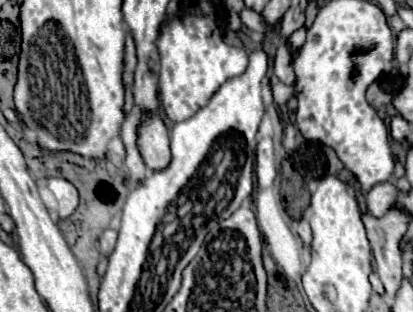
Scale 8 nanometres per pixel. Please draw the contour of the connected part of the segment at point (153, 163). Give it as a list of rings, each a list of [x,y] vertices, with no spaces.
[[[148,114],[146,120],[140,124],[138,130],[138,146],[140,154],[146,162],[146,166],[152,172],[168,168],[172,156],[170,156],[170,138],[168,128],[156,114]]]

